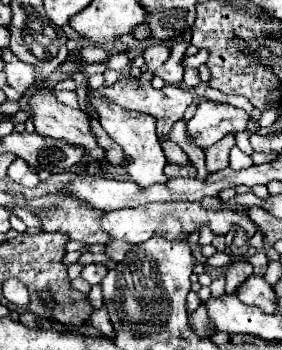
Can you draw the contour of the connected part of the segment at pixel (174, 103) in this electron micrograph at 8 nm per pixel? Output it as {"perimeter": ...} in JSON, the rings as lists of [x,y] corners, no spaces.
{"perimeter":[[[140,78],[140,80],[132,80],[128,84],[112,84],[112,86],[102,86],[100,90],[94,90],[92,92],[94,96],[108,96],[112,102],[116,102],[118,106],[122,108],[128,108],[128,110],[136,110],[136,112],[142,112],[142,114],[150,114],[156,118],[158,122],[158,138],[160,140],[168,140],[170,138],[170,130],[172,126],[184,116],[184,110],[192,104],[192,94],[176,84],[166,84],[164,88],[160,90],[154,90],[150,80],[148,78]]]}

